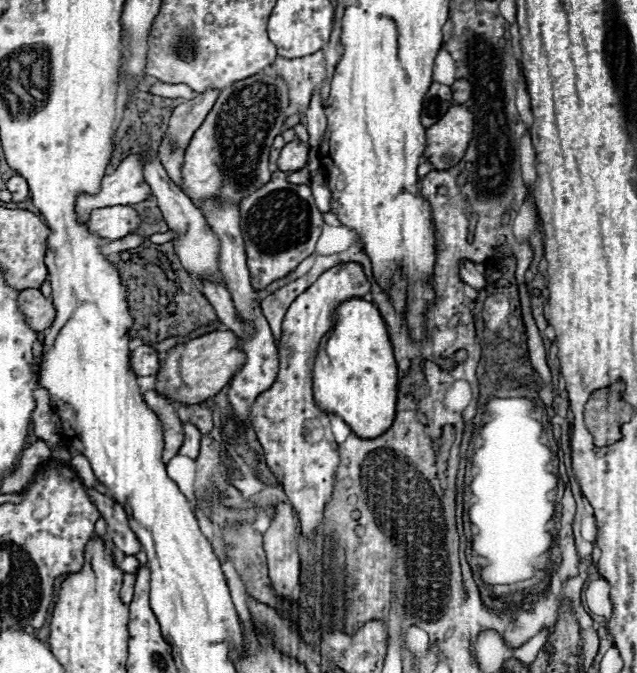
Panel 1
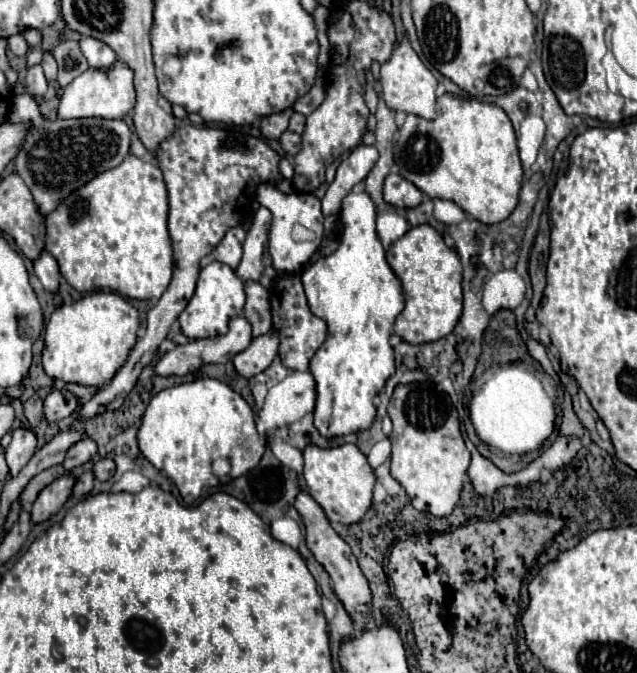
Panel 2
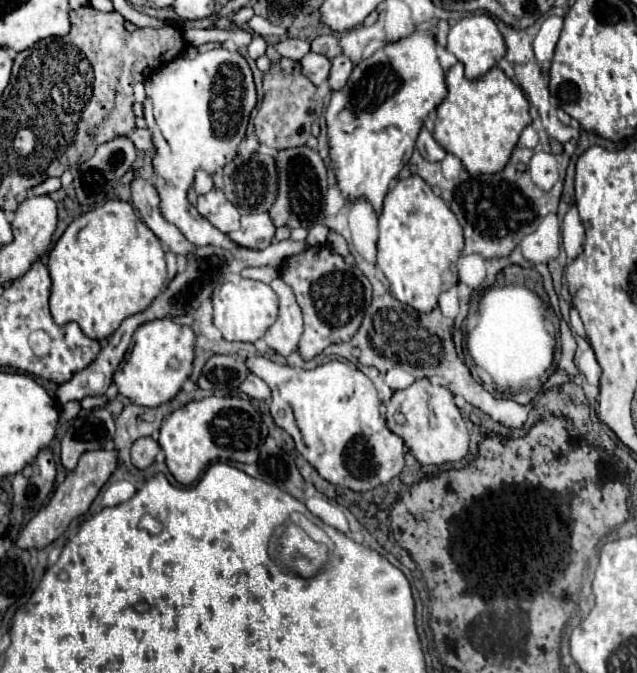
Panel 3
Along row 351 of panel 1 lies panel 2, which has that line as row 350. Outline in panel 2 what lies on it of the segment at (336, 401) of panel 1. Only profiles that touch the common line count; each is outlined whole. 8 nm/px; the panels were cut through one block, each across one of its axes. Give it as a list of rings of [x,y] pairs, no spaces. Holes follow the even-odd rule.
[[[366,192],[348,194],[342,200],[340,210],[342,228],[338,241],[340,246],[330,256],[310,264],[302,272],[302,284],[312,314],[320,316],[328,324],[328,338],[310,360],[310,372],[316,380],[316,408],[314,426],[324,438],[336,438],[350,432],[368,430],[376,418],[374,396],[394,374],[394,352],[390,346],[390,334],[396,316],[404,308],[404,294],[400,280],[386,262],[384,248],[376,236],[376,208]]]

